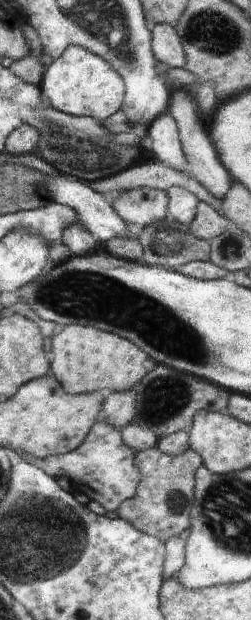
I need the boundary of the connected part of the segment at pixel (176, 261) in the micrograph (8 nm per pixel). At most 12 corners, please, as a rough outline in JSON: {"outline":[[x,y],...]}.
{"outline":[[170,215],[144,228],[142,262],[210,261],[209,241]]}

